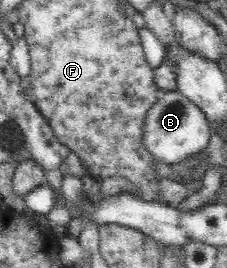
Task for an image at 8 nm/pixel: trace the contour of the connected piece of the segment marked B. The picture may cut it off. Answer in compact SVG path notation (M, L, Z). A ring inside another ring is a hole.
M158 90L155 104L144 114L140 130L140 142L146 154L155 163L175 164L203 148L208 141L208 120L196 104L187 100L179 91Z

